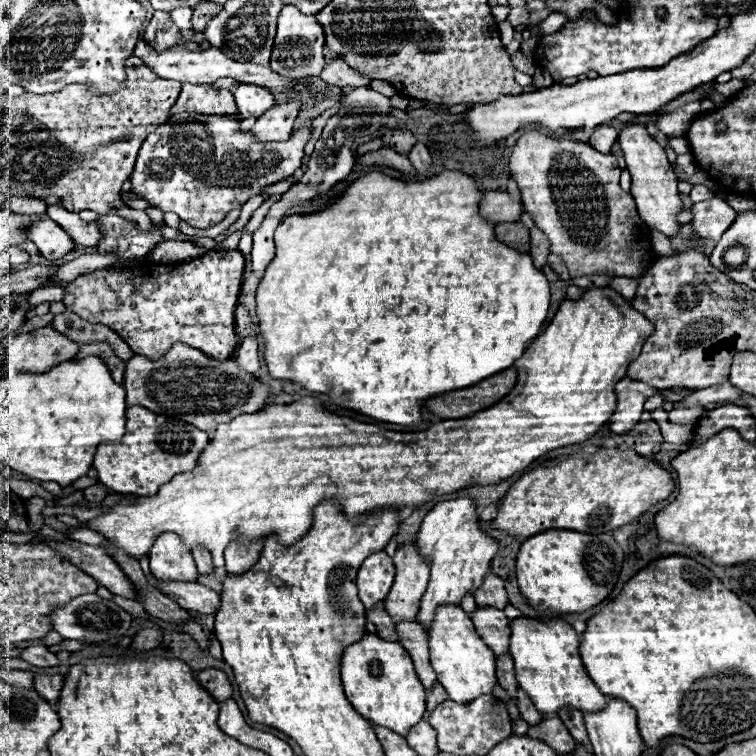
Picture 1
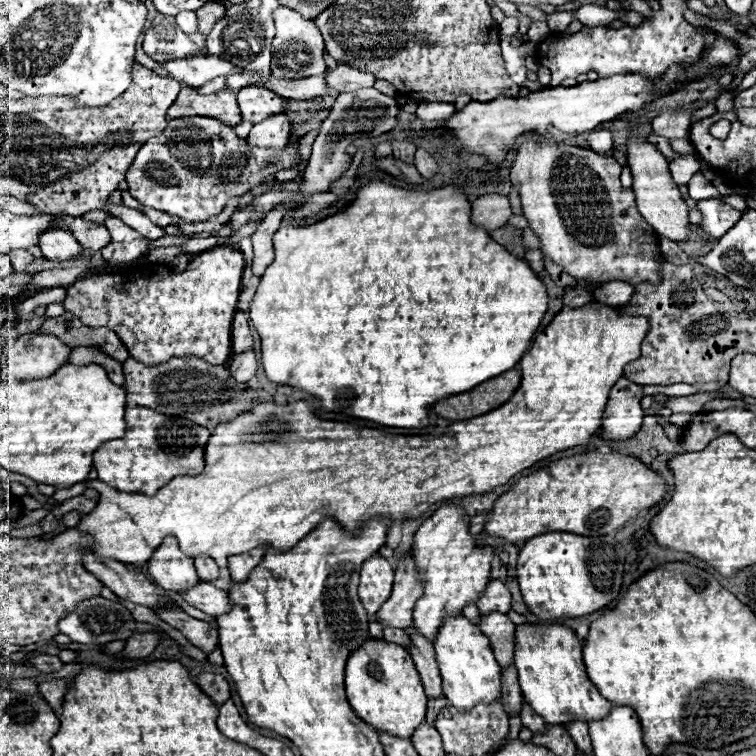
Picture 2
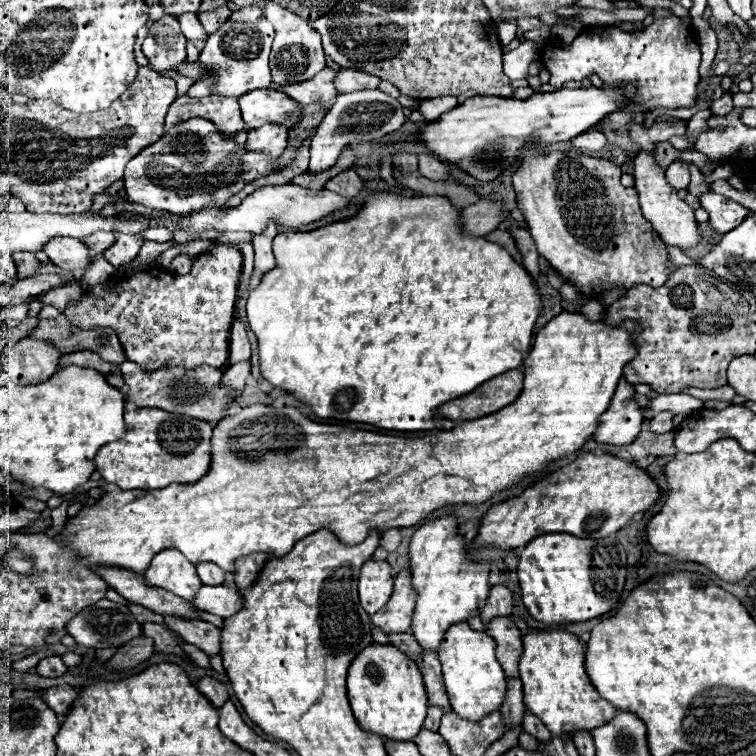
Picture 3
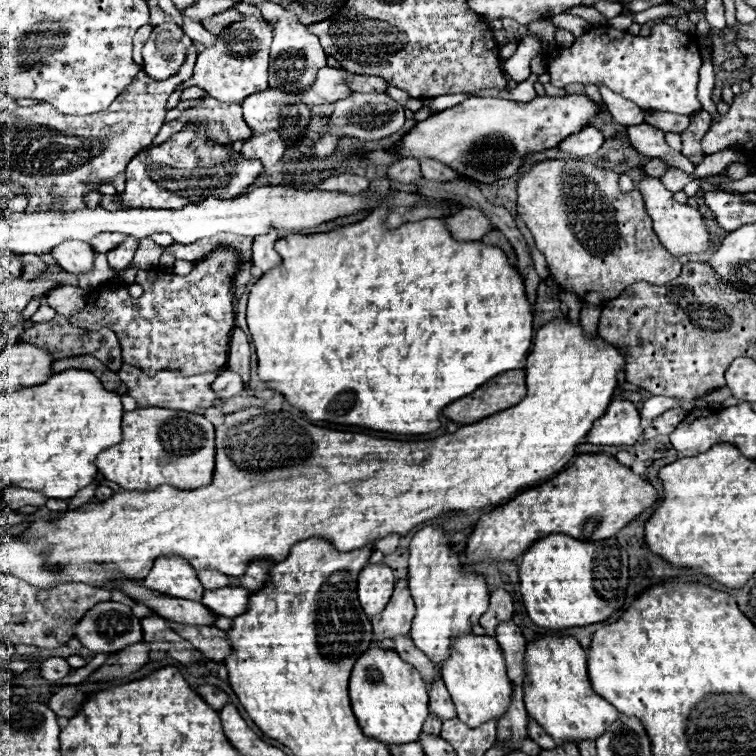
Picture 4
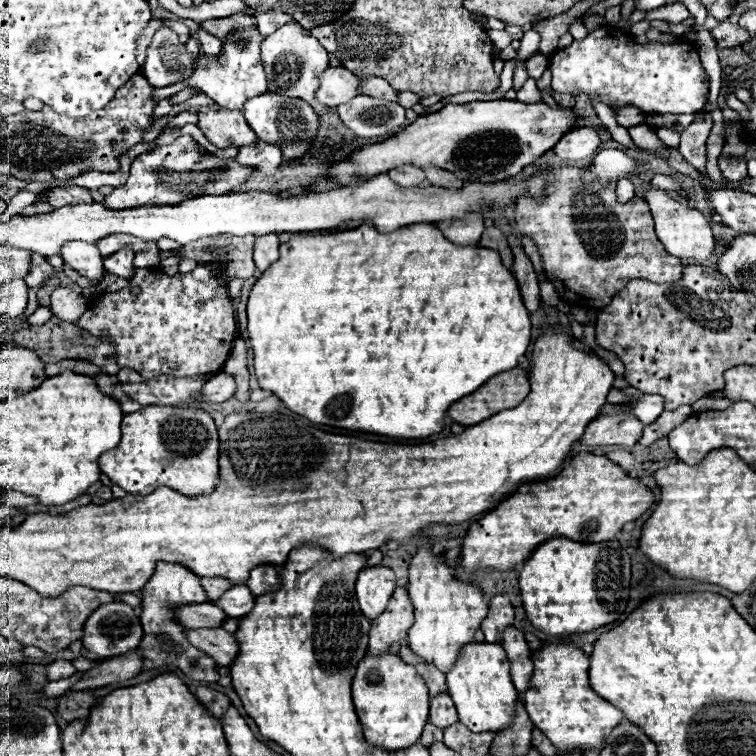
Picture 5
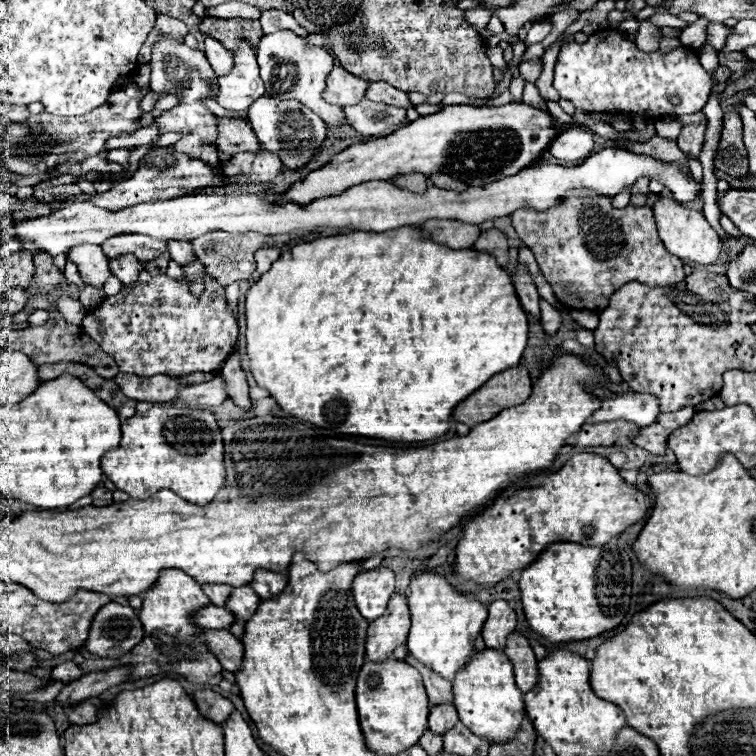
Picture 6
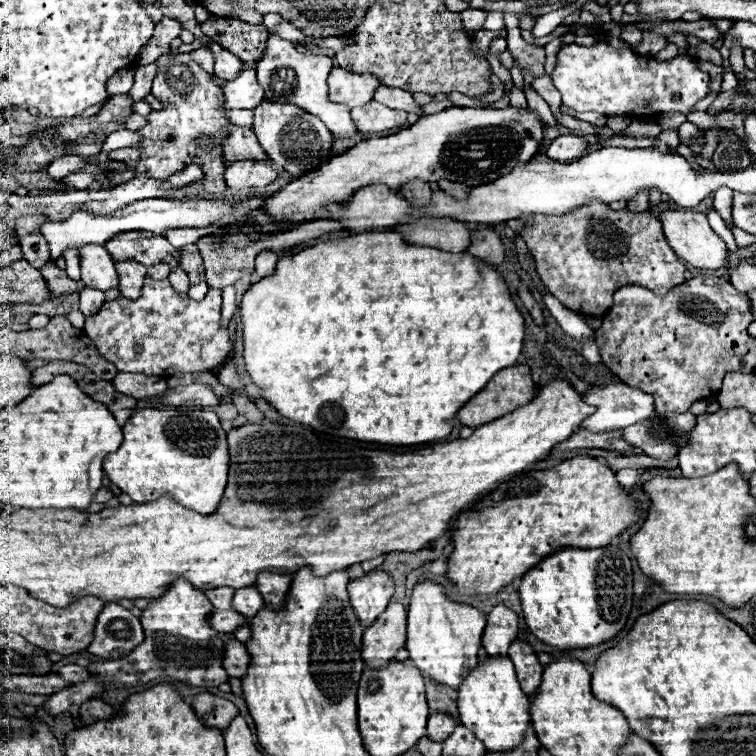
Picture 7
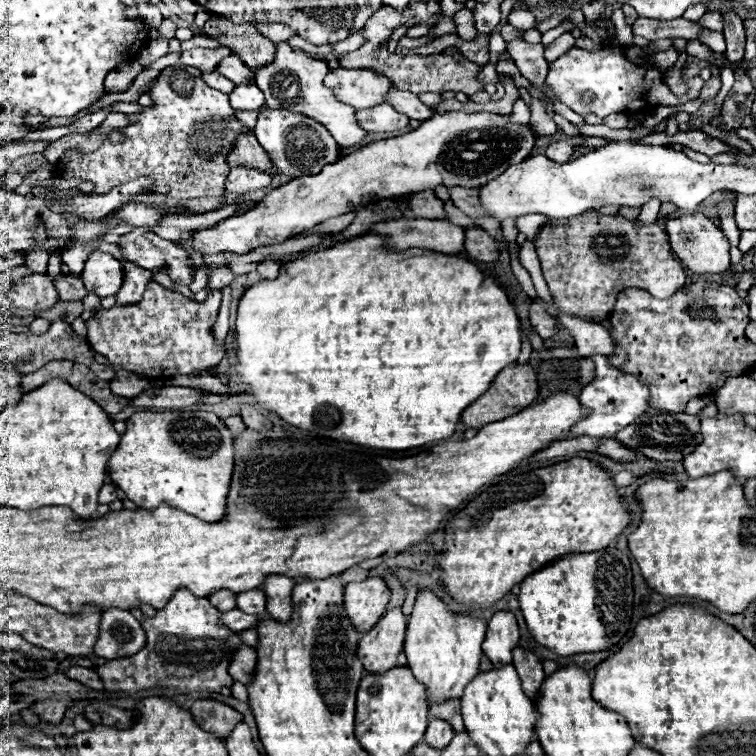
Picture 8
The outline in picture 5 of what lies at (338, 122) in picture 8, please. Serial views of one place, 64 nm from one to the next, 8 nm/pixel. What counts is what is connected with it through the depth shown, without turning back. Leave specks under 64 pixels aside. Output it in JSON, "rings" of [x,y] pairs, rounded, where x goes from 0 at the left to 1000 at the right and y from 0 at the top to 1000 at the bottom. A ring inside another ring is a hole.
{"rings":[[[378,32],[368,37],[362,45],[352,48],[344,66],[347,66],[344,79],[349,85],[349,95],[354,106],[354,122],[365,122],[381,130],[399,130],[421,151],[431,151],[437,146],[431,138],[423,138],[418,132],[418,122],[423,116],[423,98],[434,93],[437,77],[415,48],[402,48],[397,32]]]}

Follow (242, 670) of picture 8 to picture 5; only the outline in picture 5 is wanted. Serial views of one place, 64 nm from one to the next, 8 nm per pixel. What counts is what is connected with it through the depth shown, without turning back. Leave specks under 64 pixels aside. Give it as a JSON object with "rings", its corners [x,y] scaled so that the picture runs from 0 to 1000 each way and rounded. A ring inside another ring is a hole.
{"rings":[[[262,831],[246,836],[249,849],[280,868],[291,881],[304,881],[315,868],[315,849],[310,839],[296,831]]]}

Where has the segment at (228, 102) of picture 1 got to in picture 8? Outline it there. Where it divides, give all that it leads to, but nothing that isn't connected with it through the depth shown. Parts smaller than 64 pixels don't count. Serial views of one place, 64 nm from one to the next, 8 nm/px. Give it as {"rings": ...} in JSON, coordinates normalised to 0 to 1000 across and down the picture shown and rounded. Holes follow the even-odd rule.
{"rings":[[[315,180],[312,196],[302,206],[302,217],[307,222],[310,220],[328,220],[328,222],[339,222],[339,225],[347,225],[354,230],[365,230],[362,217],[357,214],[354,204],[349,201],[349,196],[344,196],[344,190],[336,180]]]}

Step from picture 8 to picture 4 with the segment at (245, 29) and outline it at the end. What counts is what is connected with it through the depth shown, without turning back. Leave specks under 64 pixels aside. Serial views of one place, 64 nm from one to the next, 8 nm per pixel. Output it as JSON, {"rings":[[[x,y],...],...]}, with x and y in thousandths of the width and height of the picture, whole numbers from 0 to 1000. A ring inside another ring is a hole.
{"rings":[[[299,13],[299,16],[294,16],[294,19],[286,19],[286,21],[280,21],[280,24],[275,24],[275,26],[270,26],[267,29],[267,34],[275,40],[275,42],[280,42],[280,45],[291,45],[291,40],[296,40],[296,37],[302,37],[304,32],[310,32],[310,29],[315,29],[315,26],[320,26],[323,21],[315,16],[315,13]]]}

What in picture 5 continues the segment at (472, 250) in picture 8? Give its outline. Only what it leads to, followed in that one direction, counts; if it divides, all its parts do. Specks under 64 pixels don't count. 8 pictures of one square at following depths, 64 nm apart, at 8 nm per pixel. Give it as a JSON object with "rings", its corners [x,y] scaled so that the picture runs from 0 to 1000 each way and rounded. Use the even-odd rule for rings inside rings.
{"rings":[[[643,302],[640,310],[638,310],[638,315],[635,315],[635,320],[632,320],[632,325],[635,325],[635,328],[656,331],[656,333],[661,336],[661,341],[664,341],[664,349],[667,349],[669,354],[677,352],[677,347],[680,347],[677,331],[675,331],[675,325],[672,325],[672,320],[669,320],[669,312],[667,312],[659,302]]]}

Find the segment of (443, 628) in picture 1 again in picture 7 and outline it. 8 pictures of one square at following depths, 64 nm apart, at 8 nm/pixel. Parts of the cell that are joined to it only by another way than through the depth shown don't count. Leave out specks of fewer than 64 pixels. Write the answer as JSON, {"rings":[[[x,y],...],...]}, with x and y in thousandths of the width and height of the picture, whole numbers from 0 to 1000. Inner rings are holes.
{"rings":[[[646,870],[640,878],[632,878],[611,902],[606,913],[606,939],[608,939],[608,952],[611,958],[627,968],[632,979],[638,979],[643,995],[672,995],[688,987],[693,979],[693,971],[701,960],[701,926],[698,921],[688,913],[688,905],[683,899],[680,878],[672,870]]]}

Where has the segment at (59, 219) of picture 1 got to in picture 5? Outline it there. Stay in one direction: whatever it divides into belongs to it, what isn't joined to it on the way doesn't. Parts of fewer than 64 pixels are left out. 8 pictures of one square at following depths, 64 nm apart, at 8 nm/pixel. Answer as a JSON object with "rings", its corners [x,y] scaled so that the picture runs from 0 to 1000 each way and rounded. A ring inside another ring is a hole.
{"rings":[[[153,310],[153,312],[140,312],[138,317],[132,317],[127,325],[132,328],[135,339],[148,339],[151,333],[167,328],[175,328],[177,333],[188,333],[190,331],[193,317],[185,317],[180,312],[169,312],[169,310]]]}

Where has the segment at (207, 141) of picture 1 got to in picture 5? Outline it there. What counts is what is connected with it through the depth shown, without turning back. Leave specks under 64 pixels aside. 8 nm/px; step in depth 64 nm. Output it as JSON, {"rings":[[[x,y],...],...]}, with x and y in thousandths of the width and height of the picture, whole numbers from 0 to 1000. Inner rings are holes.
{"rings":[[[238,180],[225,193],[185,204],[175,214],[169,241],[140,257],[135,270],[148,278],[177,275],[185,270],[235,270],[238,265],[249,265],[265,257],[291,257],[312,251],[328,238],[331,230],[333,222],[312,217],[310,209],[291,212],[283,204],[270,206],[259,198],[259,188],[254,185],[254,180]]]}

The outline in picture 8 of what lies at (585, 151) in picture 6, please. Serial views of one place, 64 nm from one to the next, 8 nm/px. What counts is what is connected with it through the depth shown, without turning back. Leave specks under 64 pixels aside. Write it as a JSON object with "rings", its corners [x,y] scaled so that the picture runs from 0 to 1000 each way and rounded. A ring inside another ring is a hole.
{"rings":[[[741,185],[741,188],[728,190],[728,193],[722,196],[720,204],[722,204],[728,212],[733,212],[733,214],[746,217],[746,214],[751,214],[751,212],[757,209],[757,204],[759,204],[759,193],[757,193],[754,185]]]}

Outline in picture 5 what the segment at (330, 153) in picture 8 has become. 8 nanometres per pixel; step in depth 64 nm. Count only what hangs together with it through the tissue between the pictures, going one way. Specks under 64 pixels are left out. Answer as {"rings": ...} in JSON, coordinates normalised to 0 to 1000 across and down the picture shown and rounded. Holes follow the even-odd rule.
{"rings":[[[360,122],[336,127],[333,132],[328,132],[323,138],[323,153],[325,153],[331,169],[339,175],[341,185],[349,185],[352,190],[365,190],[365,193],[373,193],[373,188],[381,190],[381,204],[376,204],[378,214],[399,209],[415,190],[415,185],[421,180],[421,169],[423,169],[421,151],[407,138],[402,138],[402,132],[376,130],[376,127],[360,124]]]}

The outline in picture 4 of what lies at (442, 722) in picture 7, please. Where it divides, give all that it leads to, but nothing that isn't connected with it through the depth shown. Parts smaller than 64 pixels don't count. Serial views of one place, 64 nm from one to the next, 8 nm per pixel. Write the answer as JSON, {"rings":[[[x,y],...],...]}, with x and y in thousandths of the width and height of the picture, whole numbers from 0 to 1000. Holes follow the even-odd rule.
{"rings":[[[577,899],[569,907],[569,942],[585,955],[598,952],[603,947],[603,937],[601,937],[595,918],[593,918],[590,907],[585,905],[585,899]]]}

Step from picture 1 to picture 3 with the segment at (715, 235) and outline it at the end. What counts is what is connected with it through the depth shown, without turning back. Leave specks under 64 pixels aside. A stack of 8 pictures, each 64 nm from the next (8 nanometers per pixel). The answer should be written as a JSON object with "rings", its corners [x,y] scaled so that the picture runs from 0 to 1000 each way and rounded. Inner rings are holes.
{"rings":[[[944,254],[929,257],[926,270],[929,270],[929,275],[937,278],[939,296],[952,310],[966,307],[968,302],[974,302],[979,294],[984,294],[989,286],[997,283],[995,278],[984,275],[981,270],[966,265],[960,259],[955,259],[955,257],[944,257]]]}

